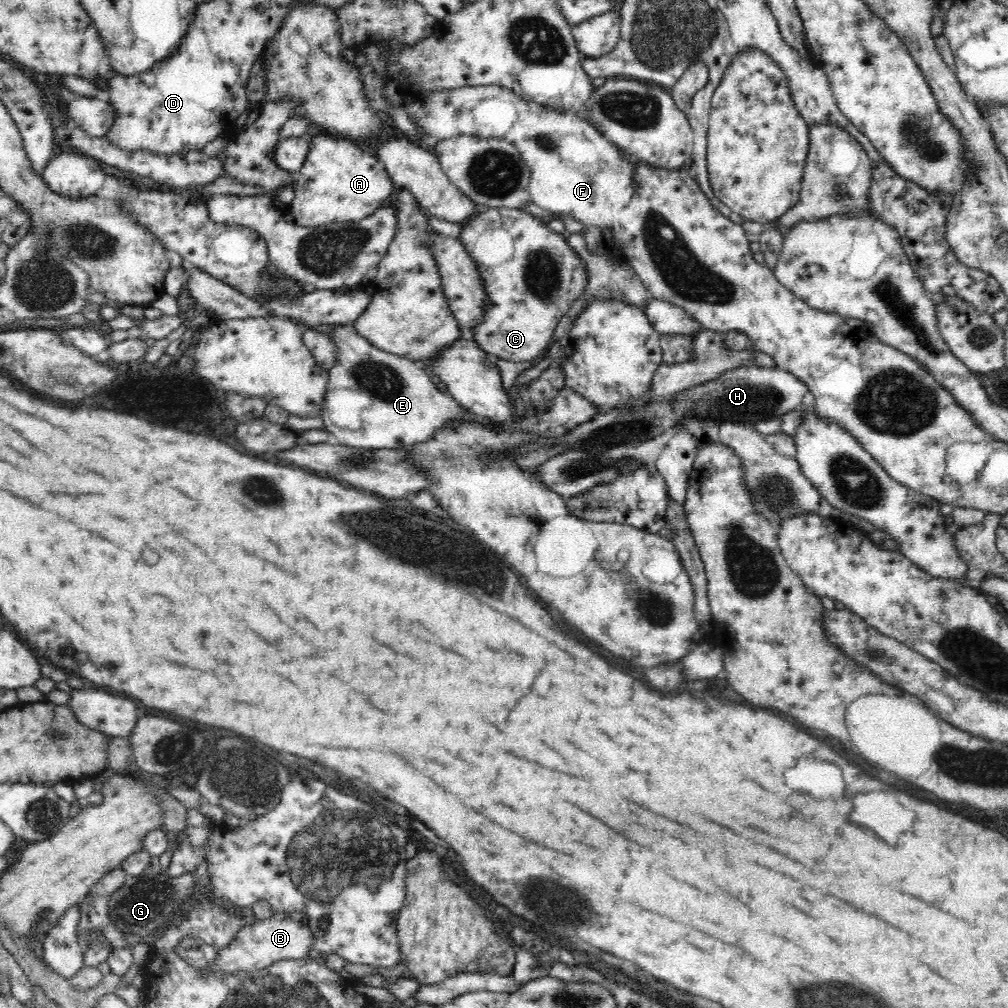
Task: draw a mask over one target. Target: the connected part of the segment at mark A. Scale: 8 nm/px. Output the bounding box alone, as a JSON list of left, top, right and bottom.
[290,134,394,226]

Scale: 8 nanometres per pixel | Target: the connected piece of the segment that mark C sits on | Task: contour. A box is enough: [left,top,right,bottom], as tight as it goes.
[459,208,588,362]

